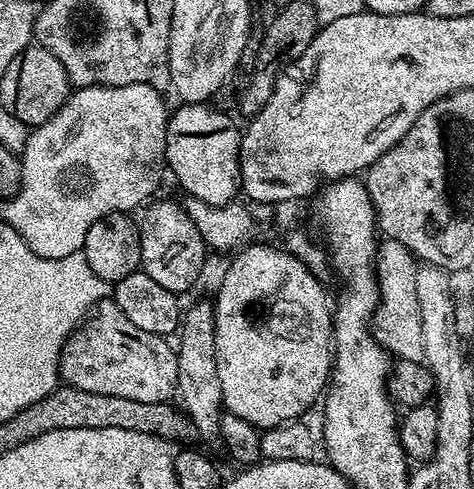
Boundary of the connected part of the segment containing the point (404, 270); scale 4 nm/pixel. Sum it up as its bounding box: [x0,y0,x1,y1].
[371,240,424,362]

